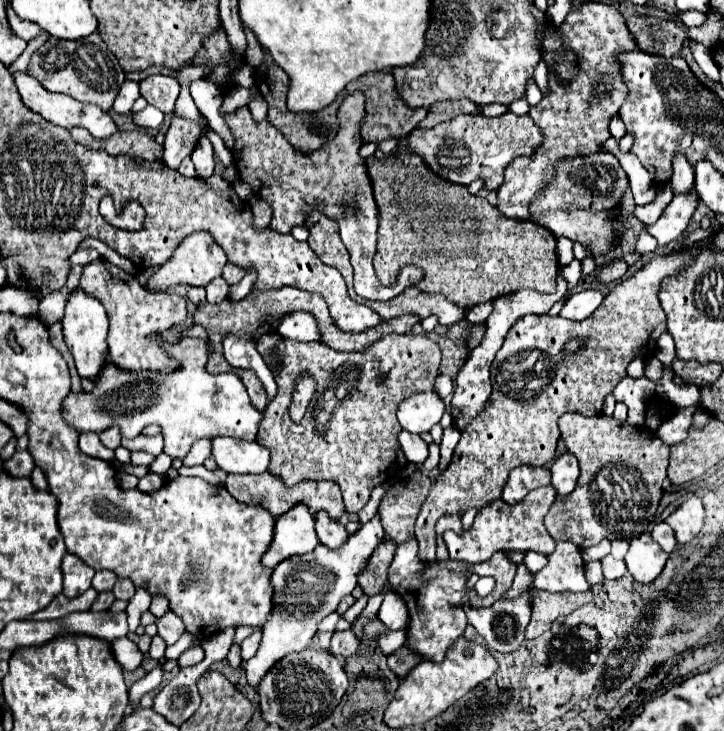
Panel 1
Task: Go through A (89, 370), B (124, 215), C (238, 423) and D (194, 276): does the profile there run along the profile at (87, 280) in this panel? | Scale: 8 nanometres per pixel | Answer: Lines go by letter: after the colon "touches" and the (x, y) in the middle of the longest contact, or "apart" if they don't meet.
A: touches (106, 314)
B: apart
C: touches (150, 370)
D: touches (151, 291)

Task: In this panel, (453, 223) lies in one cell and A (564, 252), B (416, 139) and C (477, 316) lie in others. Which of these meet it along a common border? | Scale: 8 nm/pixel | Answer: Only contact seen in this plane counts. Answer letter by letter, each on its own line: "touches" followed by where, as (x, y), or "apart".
A: touches (556, 255)
B: touches (429, 167)
C: touches (478, 303)

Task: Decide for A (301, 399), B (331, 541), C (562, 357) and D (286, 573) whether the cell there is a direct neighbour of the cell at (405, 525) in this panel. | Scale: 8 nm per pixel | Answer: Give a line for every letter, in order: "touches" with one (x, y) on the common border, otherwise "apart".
A: apart
B: apart
C: touches (421, 508)
D: touches (381, 525)

